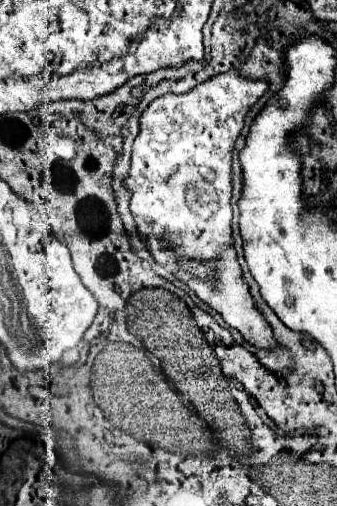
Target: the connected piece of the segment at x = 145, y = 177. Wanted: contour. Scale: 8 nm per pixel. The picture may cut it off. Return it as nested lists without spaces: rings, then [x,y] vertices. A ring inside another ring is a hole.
[[[235,70],[213,76],[211,80],[199,84],[195,90],[187,94],[165,94],[149,102],[149,106],[139,116],[139,134],[133,142],[131,152],[131,168],[123,186],[131,192],[129,210],[137,224],[137,234],[145,242],[147,250],[153,254],[155,262],[165,266],[175,278],[187,284],[197,298],[217,310],[221,318],[235,330],[241,332],[243,340],[247,340],[255,348],[271,350],[279,346],[273,338],[273,330],[269,322],[263,318],[259,308],[249,294],[249,284],[243,278],[241,266],[237,262],[237,252],[233,248],[233,230],[231,230],[231,156],[235,150],[235,140],[245,126],[245,116],[251,106],[265,94],[269,82],[241,78]],[[167,250],[173,250],[175,256],[169,256]],[[177,258],[201,260],[203,264],[215,268],[213,278],[197,278],[187,274],[181,266],[177,266]]]

